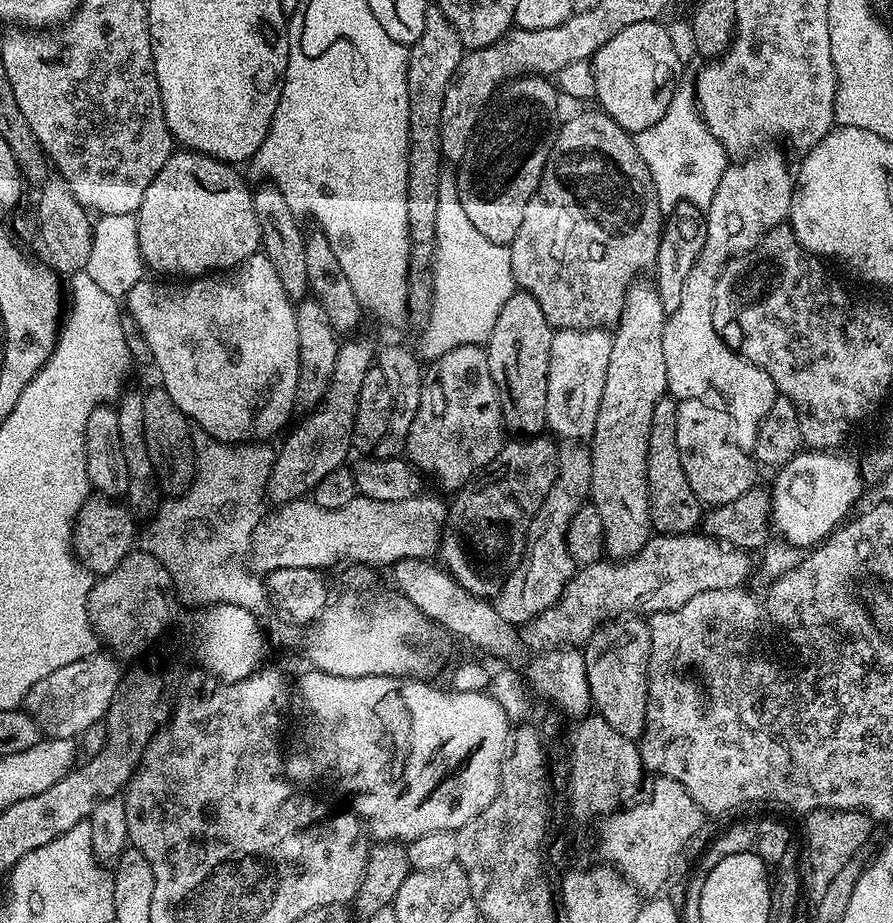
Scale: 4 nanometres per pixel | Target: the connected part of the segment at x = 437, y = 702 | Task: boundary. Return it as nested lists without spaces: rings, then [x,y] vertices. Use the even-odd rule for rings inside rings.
[[[307,670],[294,684],[294,712],[296,708],[296,737],[292,740],[292,749],[287,749],[284,756],[284,773],[297,786],[303,784],[321,784],[332,792],[348,799],[347,807],[360,819],[367,835],[373,841],[399,840],[407,842],[422,834],[430,834],[434,830],[450,830],[456,832],[470,818],[474,818],[494,800],[494,794],[500,789],[500,771],[502,762],[510,747],[510,719],[502,706],[489,695],[482,692],[454,692],[443,687],[431,688],[423,679],[407,676],[363,676],[362,678],[342,678],[334,674]]]

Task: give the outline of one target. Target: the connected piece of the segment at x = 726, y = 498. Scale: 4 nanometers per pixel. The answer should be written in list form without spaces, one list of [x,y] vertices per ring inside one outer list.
[[[704,398],[681,400],[678,403],[678,454],[682,458],[682,470],[686,470],[686,482],[690,482],[690,490],[705,505],[715,506],[734,502],[734,498],[746,494],[757,483],[758,465],[751,455],[743,452],[732,439],[732,420],[723,407],[715,408]]]

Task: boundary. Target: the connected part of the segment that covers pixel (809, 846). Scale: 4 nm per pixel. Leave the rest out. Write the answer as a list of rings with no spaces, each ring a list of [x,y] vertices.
[[[819,808],[816,812],[807,813],[804,820],[804,844],[802,843],[802,855],[800,857],[800,887],[803,895],[810,898],[809,901],[821,900],[829,888],[830,882],[840,873],[846,862],[857,859],[861,855],[860,847],[872,836],[873,821],[862,812],[847,812],[846,810],[834,810],[833,808]]]

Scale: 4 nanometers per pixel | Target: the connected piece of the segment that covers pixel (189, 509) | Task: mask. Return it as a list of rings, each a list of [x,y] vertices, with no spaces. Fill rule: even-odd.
[[[202,431],[195,433],[194,443],[198,453],[194,481],[196,496],[184,494],[179,498],[168,498],[156,509],[150,520],[156,527],[154,555],[157,562],[167,570],[175,595],[181,601],[193,600],[199,606],[242,606],[242,610],[250,610],[257,618],[263,617],[263,612],[269,611],[264,580],[258,578],[247,563],[240,564],[240,559],[249,555],[252,535],[261,522],[260,507],[266,504],[268,479],[276,460],[276,452],[268,449],[269,445],[264,442],[225,444],[223,440],[216,440]]]

